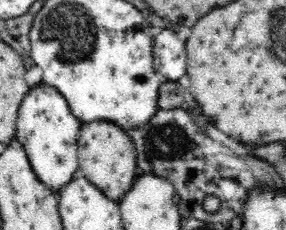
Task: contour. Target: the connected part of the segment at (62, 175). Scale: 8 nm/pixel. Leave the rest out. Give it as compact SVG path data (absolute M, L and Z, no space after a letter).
M43 84L24 96L17 118L16 139L23 144L29 163L39 178L58 196L78 175L78 138L82 122L72 114L68 101L55 88Z

